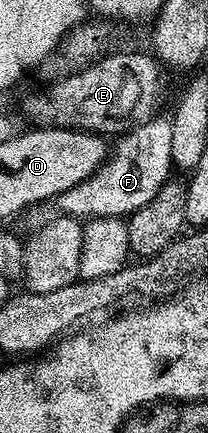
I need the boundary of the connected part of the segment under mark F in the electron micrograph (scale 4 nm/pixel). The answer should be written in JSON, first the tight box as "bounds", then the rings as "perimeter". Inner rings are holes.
{"bounds":[56,114,172,221],"perimeter":[[[155,114],[149,119],[143,119],[129,131],[117,136],[118,143],[109,148],[106,160],[93,171],[87,179],[80,181],[72,189],[56,196],[57,210],[61,214],[71,216],[79,221],[99,219],[100,217],[129,217],[133,211],[140,209],[152,201],[152,197],[162,188],[172,173],[172,121],[170,115]]]}

